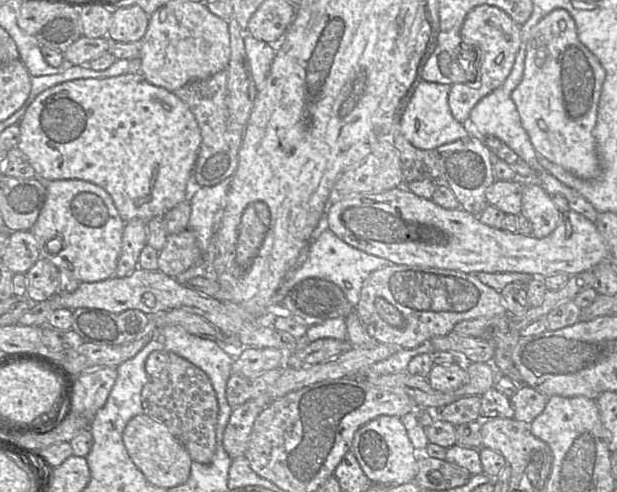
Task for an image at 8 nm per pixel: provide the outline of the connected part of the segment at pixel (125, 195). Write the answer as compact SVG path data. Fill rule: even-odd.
M125 73L107 78L84 78L66 81L41 92L26 110L18 122L20 141L17 147L28 157L36 172L35 178L45 182L66 179L81 179L94 183L106 190L112 197L115 206L125 221L141 219L145 222L157 216L164 216L166 212L179 203L188 199L193 186L193 173L202 142L198 122L189 106L174 92L150 83L144 75Z

